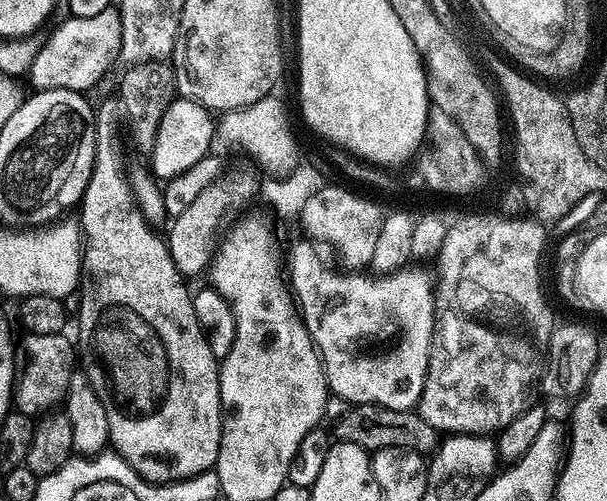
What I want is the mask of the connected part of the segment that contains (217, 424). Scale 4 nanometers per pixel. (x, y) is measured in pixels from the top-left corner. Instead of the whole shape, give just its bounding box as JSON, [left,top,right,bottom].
[75,104,221,485]

